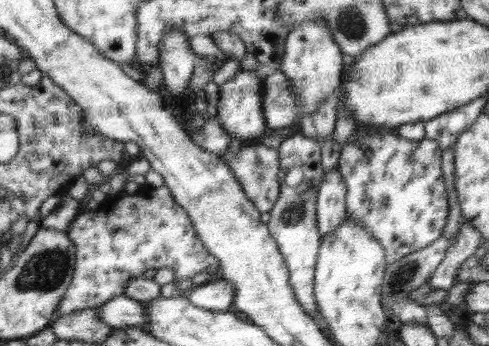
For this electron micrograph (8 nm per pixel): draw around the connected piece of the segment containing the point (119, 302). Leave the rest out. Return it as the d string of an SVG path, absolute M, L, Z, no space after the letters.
M121 295L95 308L98 308L100 320L117 330L132 327L145 330L150 324L149 301L137 301L127 295Z

